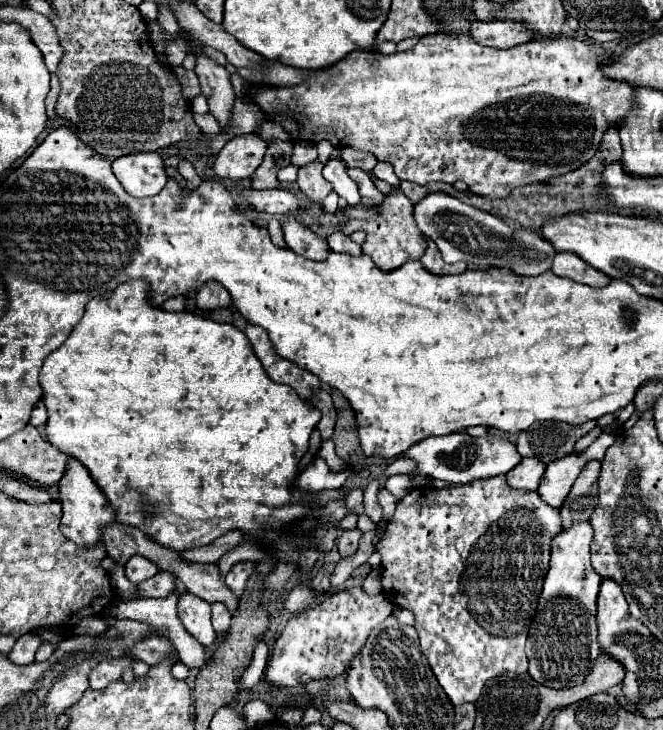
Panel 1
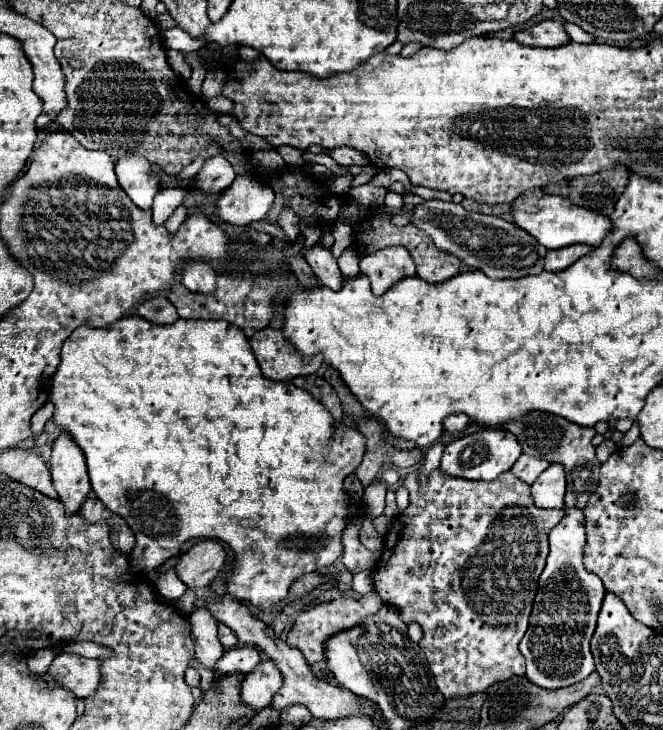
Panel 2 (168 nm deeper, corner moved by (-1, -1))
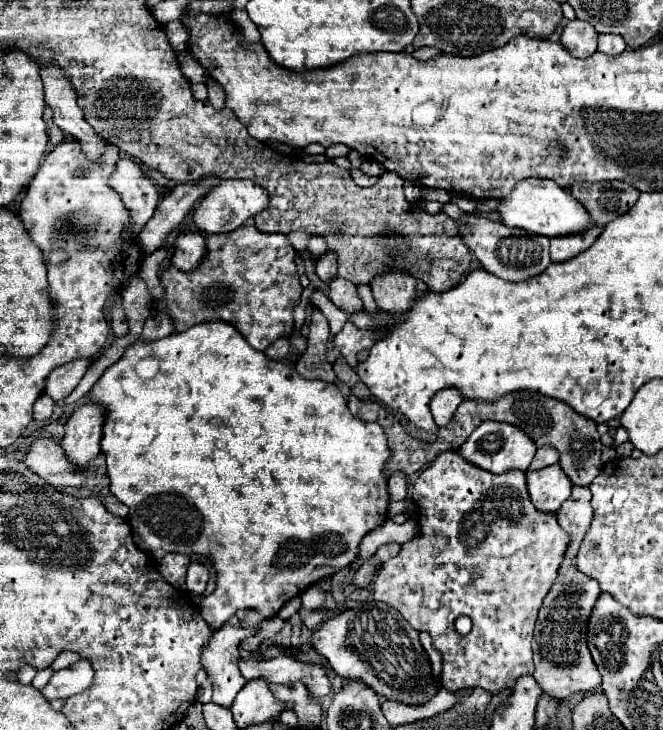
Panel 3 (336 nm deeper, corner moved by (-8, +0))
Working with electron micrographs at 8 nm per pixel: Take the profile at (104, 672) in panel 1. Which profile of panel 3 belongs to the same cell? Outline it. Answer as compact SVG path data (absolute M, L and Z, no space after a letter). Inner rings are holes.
M82 659L66 669L56 671L50 681L46 683L46 687L42 689L42 695L46 699L66 699L72 697L80 691L90 689L94 683L94 669L90 665L88 659Z

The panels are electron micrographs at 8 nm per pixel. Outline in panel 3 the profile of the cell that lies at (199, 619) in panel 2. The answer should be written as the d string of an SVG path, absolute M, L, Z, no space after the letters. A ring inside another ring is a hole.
M222 625L220 629L212 629L210 639L202 647L202 669L208 673L212 681L212 701L230 707L236 693L244 687L246 679L242 677L238 669L240 661L240 641L244 637L254 635L250 629L242 627L232 627L232 625Z

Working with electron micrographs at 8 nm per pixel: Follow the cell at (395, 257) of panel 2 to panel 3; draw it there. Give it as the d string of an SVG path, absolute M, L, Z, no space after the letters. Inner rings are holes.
M384 271L370 283L374 291L374 299L382 311L402 313L410 307L412 299L428 289L420 279L410 275L408 271Z

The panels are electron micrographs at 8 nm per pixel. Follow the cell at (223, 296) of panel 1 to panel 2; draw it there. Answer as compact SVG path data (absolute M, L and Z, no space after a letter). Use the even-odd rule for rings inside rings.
M191 260L181 270L181 282L191 292L203 292L209 294L215 290L215 270L203 262L203 260Z

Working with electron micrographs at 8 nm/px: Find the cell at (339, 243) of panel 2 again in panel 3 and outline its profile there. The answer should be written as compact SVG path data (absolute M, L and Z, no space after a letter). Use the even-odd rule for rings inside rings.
M330 251L330 255L324 255L318 259L316 273L324 283L328 283L330 277L336 277L336 253L334 251Z

